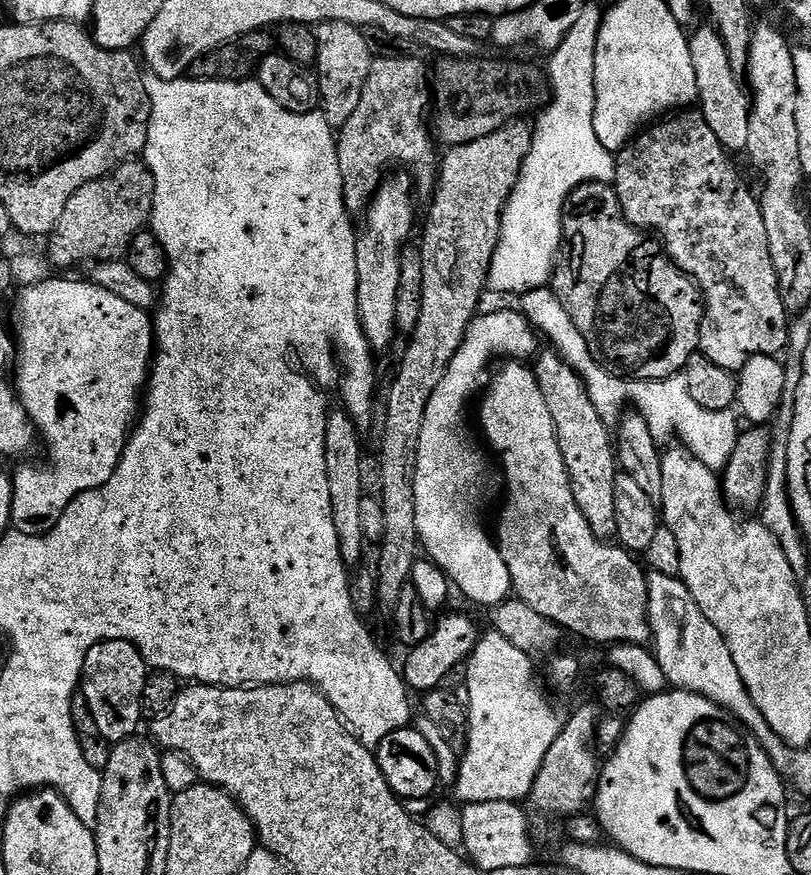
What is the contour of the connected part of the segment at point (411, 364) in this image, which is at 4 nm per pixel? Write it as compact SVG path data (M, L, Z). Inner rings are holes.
M517 118L505 128L499 128L486 138L474 142L453 144L443 153L438 164L436 186L431 193L432 205L428 208L428 221L424 224L424 237L420 240L418 251L422 262L422 314L418 326L407 337L404 357L396 368L396 377L388 388L388 409L384 412L384 429L380 432L380 492L378 499L382 510L382 538L378 542L380 557L376 560L376 599L381 605L394 606L402 598L402 590L409 587L414 562L421 551L418 534L418 518L414 518L414 470L418 454L418 438L422 438L422 418L430 402L430 394L442 382L448 363L462 346L466 330L478 315L476 307L480 295L486 292L488 270L492 255L500 237L500 219L512 187L520 177L520 167L532 145L533 129L528 128L527 119Z

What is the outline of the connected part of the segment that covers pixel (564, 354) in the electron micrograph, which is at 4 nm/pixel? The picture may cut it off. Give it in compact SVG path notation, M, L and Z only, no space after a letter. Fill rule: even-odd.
M551 287L535 288L523 293L519 297L519 311L524 313L533 329L542 331L548 335L548 340L553 349L559 356L580 373L581 380L588 388L590 402L594 402L594 410L603 418L604 423L612 426L617 423L618 411L616 412L616 400L633 400L635 411L643 416L648 427L656 430L659 424L669 424L676 431L676 436L681 445L691 452L698 462L702 462L710 471L720 474L723 473L725 465L728 464L734 452L738 427L736 428L735 411L729 410L702 410L694 398L690 398L688 387L683 375L677 374L665 380L634 380L624 379L619 375L613 374L607 368L601 368L593 360L590 350L586 346L586 338L578 334L574 326L574 318L566 314L566 306L558 302L558 298L551 290Z

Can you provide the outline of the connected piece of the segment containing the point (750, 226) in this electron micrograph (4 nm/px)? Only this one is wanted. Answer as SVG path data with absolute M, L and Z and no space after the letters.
M684 110L675 113L661 122L655 123L652 127L645 129L635 138L629 140L619 152L615 153L616 179L614 187L616 197L622 206L626 219L635 228L647 230L649 233L657 232L664 239L665 249L663 248L663 251L668 259L681 272L685 272L687 276L691 276L696 281L696 287L702 293L702 307L704 309L704 317L700 323L700 339L698 341L699 355L710 358L710 362L714 362L714 366L720 366L722 370L730 370L739 374L746 366L746 362L750 362L750 358L755 356L776 356L788 344L788 320L790 320L790 314L782 306L782 294L778 290L778 274L774 270L774 258L770 258L770 242L766 242L766 222L762 218L757 193L748 189L747 182L740 177L739 170L732 165L733 157L728 149L720 145L718 138L714 135L714 130L710 128L710 124L706 122L704 116L698 110Z

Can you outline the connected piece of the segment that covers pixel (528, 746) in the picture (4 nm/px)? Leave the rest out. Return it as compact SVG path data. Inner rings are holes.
M485 631L476 641L476 648L466 662L466 707L468 710L468 742L461 755L454 792L462 804L490 801L523 801L530 795L534 780L542 767L546 752L564 728L565 717L548 701L536 685L533 657L506 642L502 634Z

